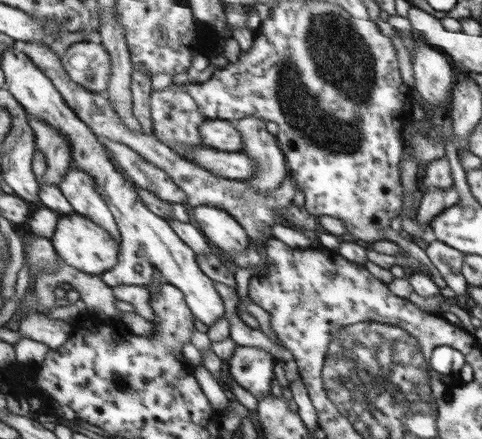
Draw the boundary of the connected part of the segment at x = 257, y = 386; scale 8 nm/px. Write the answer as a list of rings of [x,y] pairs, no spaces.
[[[241,346],[236,350],[228,372],[240,386],[262,401],[271,394],[272,380],[275,379],[274,365],[277,362],[272,354],[262,348]]]

